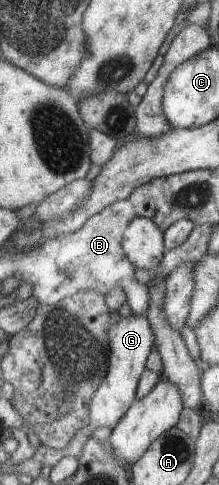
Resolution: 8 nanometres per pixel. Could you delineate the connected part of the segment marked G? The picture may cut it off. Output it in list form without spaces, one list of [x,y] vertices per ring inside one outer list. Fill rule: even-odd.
[[[131,314],[120,317],[108,330],[110,355],[108,371],[103,382],[95,391],[90,404],[90,425],[95,428],[115,428],[125,416],[127,409],[136,401],[136,390],[150,352],[154,349],[154,334],[147,317]]]

